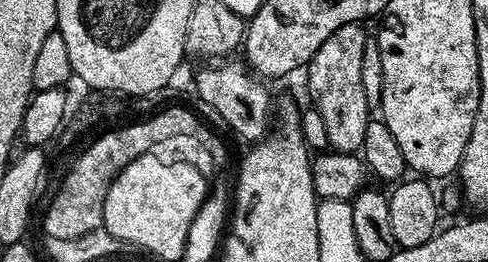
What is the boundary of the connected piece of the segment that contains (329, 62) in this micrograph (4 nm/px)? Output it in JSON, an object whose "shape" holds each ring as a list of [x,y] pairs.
{"shape":[[[360,24],[339,27],[322,42],[306,66],[311,103],[322,114],[328,145],[333,151],[357,153],[365,138],[368,121],[372,118],[362,85],[362,52],[368,39],[363,28]]]}

